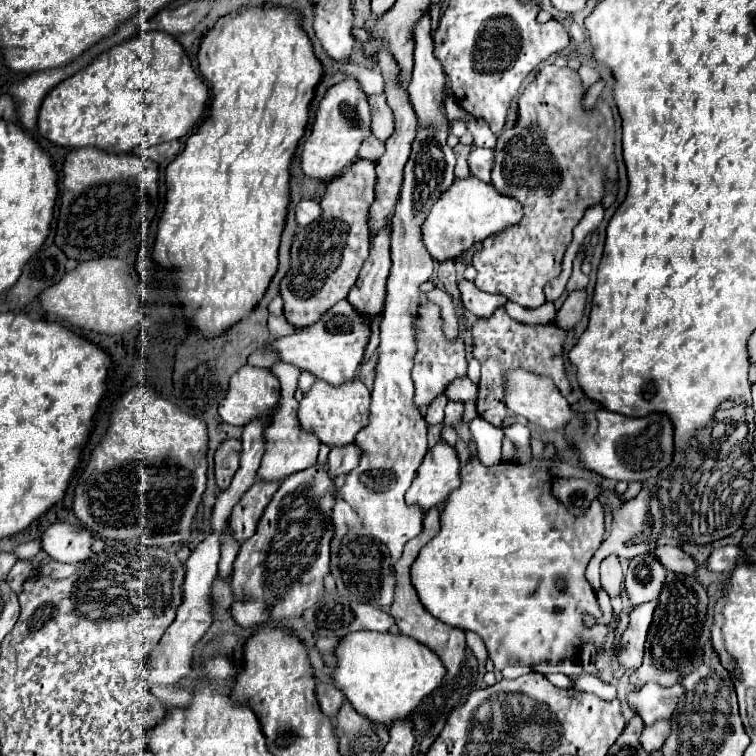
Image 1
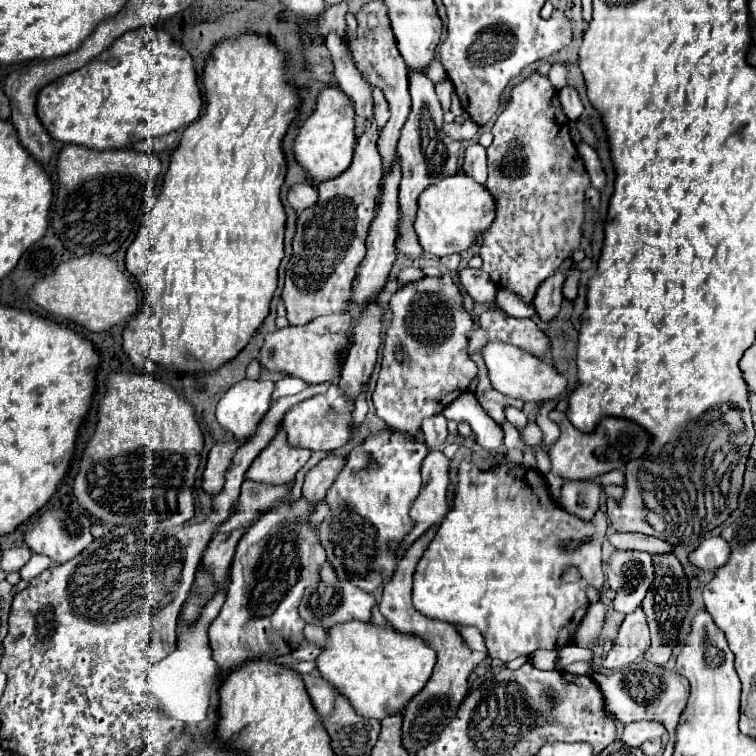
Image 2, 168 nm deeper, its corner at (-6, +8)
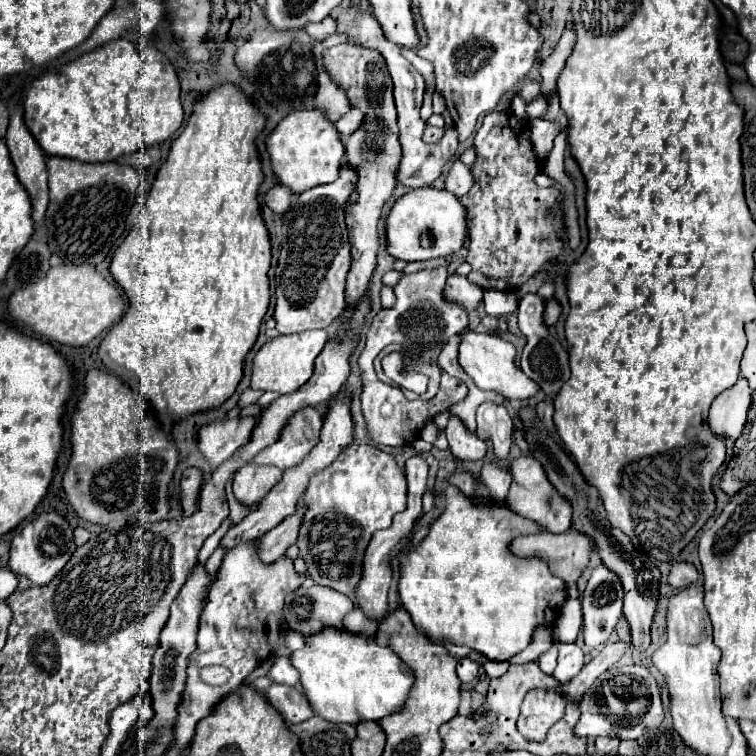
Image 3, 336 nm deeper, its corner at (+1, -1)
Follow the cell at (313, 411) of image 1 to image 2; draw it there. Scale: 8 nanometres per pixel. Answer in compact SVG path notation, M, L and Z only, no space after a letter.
M333 382L325 394L319 394L317 398L307 398L305 402L299 402L285 414L283 428L287 432L289 444L309 448L313 452L335 452L341 446L345 446L353 436L353 412L355 412L355 398L341 392L341 386Z

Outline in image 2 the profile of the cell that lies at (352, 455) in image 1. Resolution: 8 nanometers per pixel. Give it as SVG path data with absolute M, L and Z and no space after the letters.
M333 454L333 456L323 458L317 466L313 466L305 474L303 494L307 496L307 500L311 504L317 504L325 496L325 492L329 490L329 486L333 484L333 480L337 478L337 474L341 472L341 464L345 464L345 456Z

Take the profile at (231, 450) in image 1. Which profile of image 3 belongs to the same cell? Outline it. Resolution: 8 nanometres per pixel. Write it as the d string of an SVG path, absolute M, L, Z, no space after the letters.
M184 471L182 481L180 481L180 505L184 515L192 515L198 509L198 495L202 487L202 475L200 471Z

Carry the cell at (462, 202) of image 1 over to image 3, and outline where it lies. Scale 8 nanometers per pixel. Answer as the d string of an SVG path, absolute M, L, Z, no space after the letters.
M424 187L396 199L386 219L386 251L402 261L426 261L460 251L466 241L466 207L446 189Z

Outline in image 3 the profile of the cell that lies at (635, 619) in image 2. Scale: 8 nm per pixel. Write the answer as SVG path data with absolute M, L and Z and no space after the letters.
M622 641L610 643L610 645L606 645L590 663L586 663L586 665L582 667L582 671L580 671L576 677L572 677L568 683L558 683L556 689L532 689L532 691L526 695L524 703L522 703L522 711L520 711L520 717L518 717L518 731L520 731L526 739L530 739L530 741L540 741L540 739L544 739L546 733L548 733L548 729L550 729L556 721L562 719L566 705L568 705L568 703L578 703L578 701L582 699L582 693L588 691L588 687L598 679L598 675L602 675L604 671L608 671L626 651L628 651L628 645L624 645Z

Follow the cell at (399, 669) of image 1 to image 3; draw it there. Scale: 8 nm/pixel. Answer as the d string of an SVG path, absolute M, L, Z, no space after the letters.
M324 627L320 633L306 637L306 645L290 655L290 663L300 673L312 711L332 723L356 725L358 721L378 721L392 715L400 711L414 685L414 673L394 651L334 627Z

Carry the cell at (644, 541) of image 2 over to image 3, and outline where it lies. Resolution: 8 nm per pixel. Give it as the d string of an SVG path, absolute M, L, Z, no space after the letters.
M568 529L566 533L560 533L560 535L552 535L552 533L520 535L520 537L512 539L510 551L516 557L538 557L538 559L544 559L550 565L550 571L554 575L558 575L566 583L574 583L582 575L582 571L586 569L590 553L596 553L596 549L590 543L590 539L586 535L582 535L582 533L578 535L578 531L574 531L574 529Z

